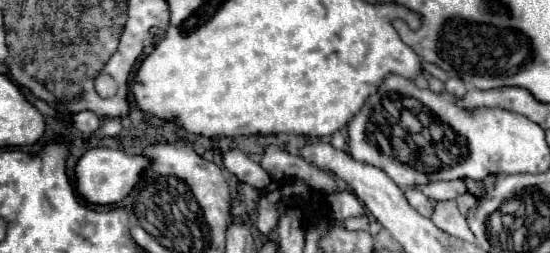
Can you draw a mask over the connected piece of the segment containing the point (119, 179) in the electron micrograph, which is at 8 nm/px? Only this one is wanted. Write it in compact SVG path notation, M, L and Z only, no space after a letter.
M109 147L89 149L79 157L79 161L75 165L77 191L87 203L95 203L95 205L119 203L127 197L127 193L139 181L145 165L149 165L149 159L143 155L127 155L125 151L109 149Z

